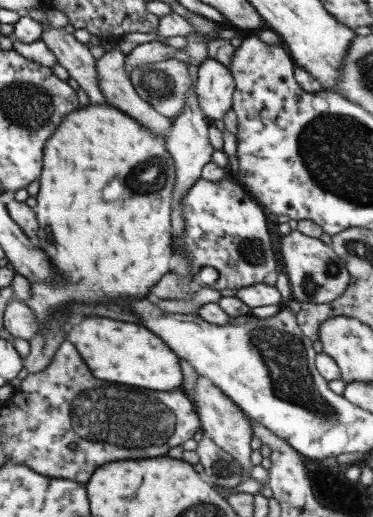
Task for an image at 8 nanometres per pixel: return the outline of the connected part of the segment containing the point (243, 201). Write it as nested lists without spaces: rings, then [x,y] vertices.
[[[199,179],[181,199],[182,217],[185,221],[182,242],[186,250],[186,259],[190,264],[190,272],[198,279],[199,270],[204,266],[213,266],[219,272],[218,280],[210,286],[213,290],[251,287],[264,283],[265,278],[277,268],[275,250],[271,246],[271,234],[267,224],[266,209],[236,180],[221,179],[211,181]]]

